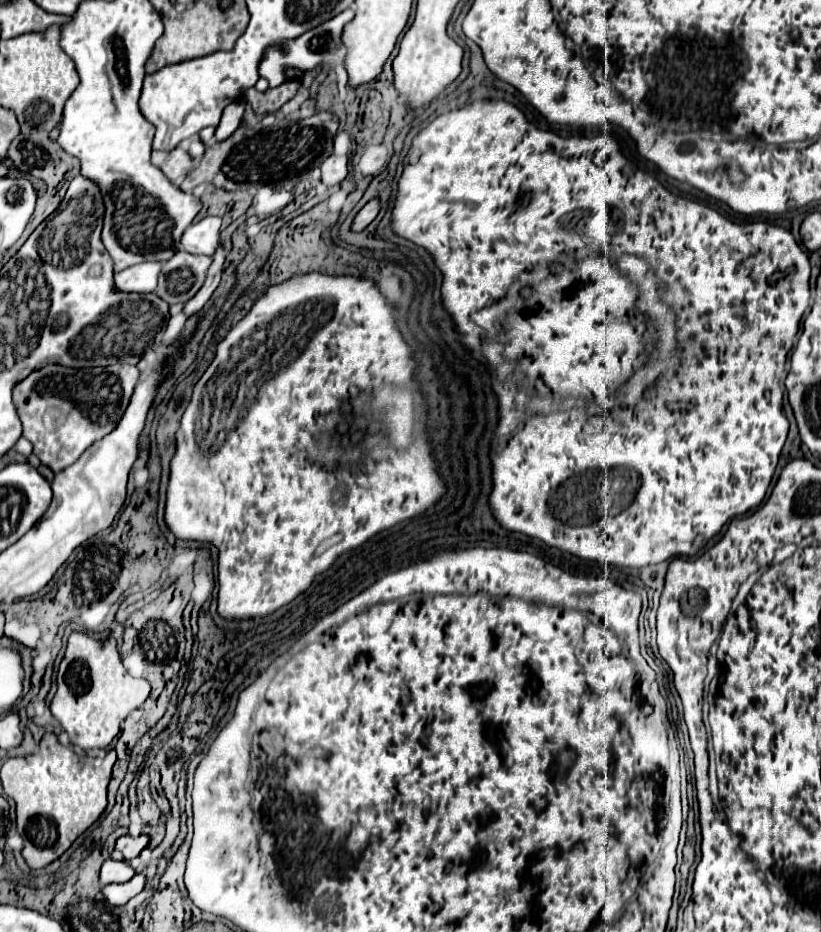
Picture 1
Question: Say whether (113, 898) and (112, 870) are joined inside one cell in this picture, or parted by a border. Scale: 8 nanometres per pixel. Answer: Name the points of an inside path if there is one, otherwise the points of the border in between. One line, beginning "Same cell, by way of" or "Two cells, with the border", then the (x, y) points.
Two cells, with the border (102, 886), (126, 883), (136, 875), (137, 871)

